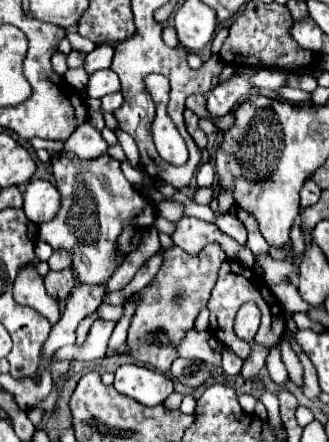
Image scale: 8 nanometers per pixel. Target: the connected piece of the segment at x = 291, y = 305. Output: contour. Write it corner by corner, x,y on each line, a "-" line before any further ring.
292,282
278,284
272,292
274,292
274,296
280,302
280,306
286,312
308,312
308,310
312,310
312,306
306,304
302,300
302,296
298,296
298,290
296,290
296,286
292,286

